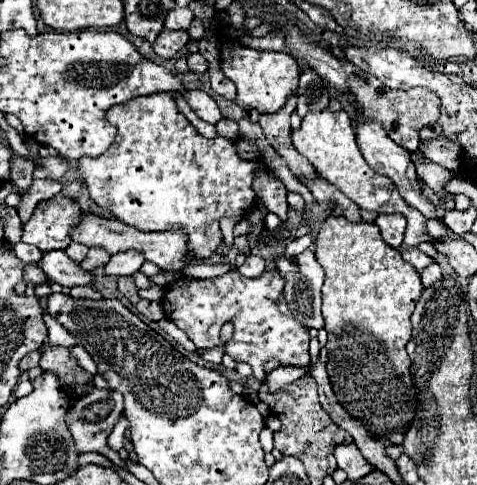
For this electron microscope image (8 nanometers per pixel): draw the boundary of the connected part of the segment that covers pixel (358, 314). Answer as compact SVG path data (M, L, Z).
M329 215L315 239L315 255L325 269L323 317L329 333L327 371L339 403L387 445L401 445L413 421L417 399L405 345L411 339L411 313L423 285L415 267L389 247L375 223L351 223Z

